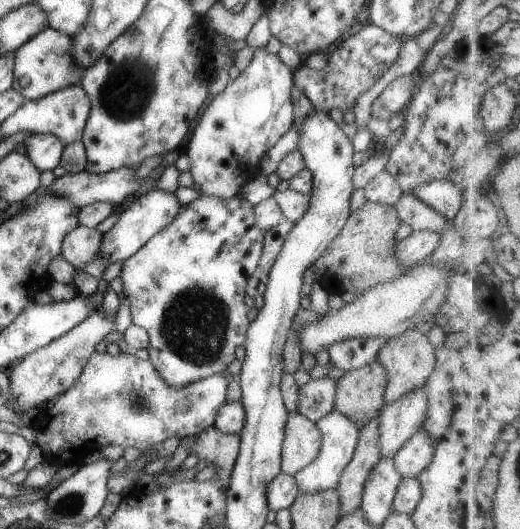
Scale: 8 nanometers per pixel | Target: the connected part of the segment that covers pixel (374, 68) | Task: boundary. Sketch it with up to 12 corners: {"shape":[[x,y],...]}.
{"shape":[[367,25],[300,66],[294,85],[315,109],[353,109],[397,61],[403,40]]}

